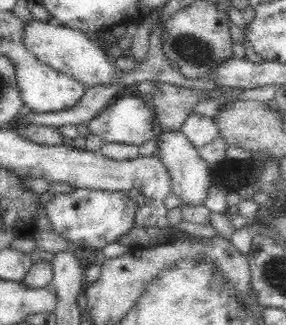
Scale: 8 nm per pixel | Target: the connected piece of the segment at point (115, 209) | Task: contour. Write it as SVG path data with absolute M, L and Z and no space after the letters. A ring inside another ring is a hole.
M74 188L72 193L54 193L50 196L45 209L53 226L52 231L74 242L86 253L115 243L118 237L135 227L136 203L124 190Z

